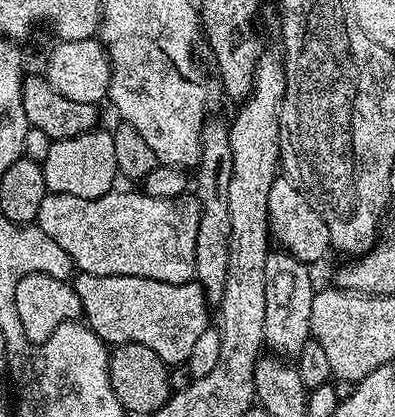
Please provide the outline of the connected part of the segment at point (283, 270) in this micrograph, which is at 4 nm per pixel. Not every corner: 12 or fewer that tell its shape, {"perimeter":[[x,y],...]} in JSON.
{"perimeter":[[266,258],[265,345],[295,358],[312,336],[312,271]]}

